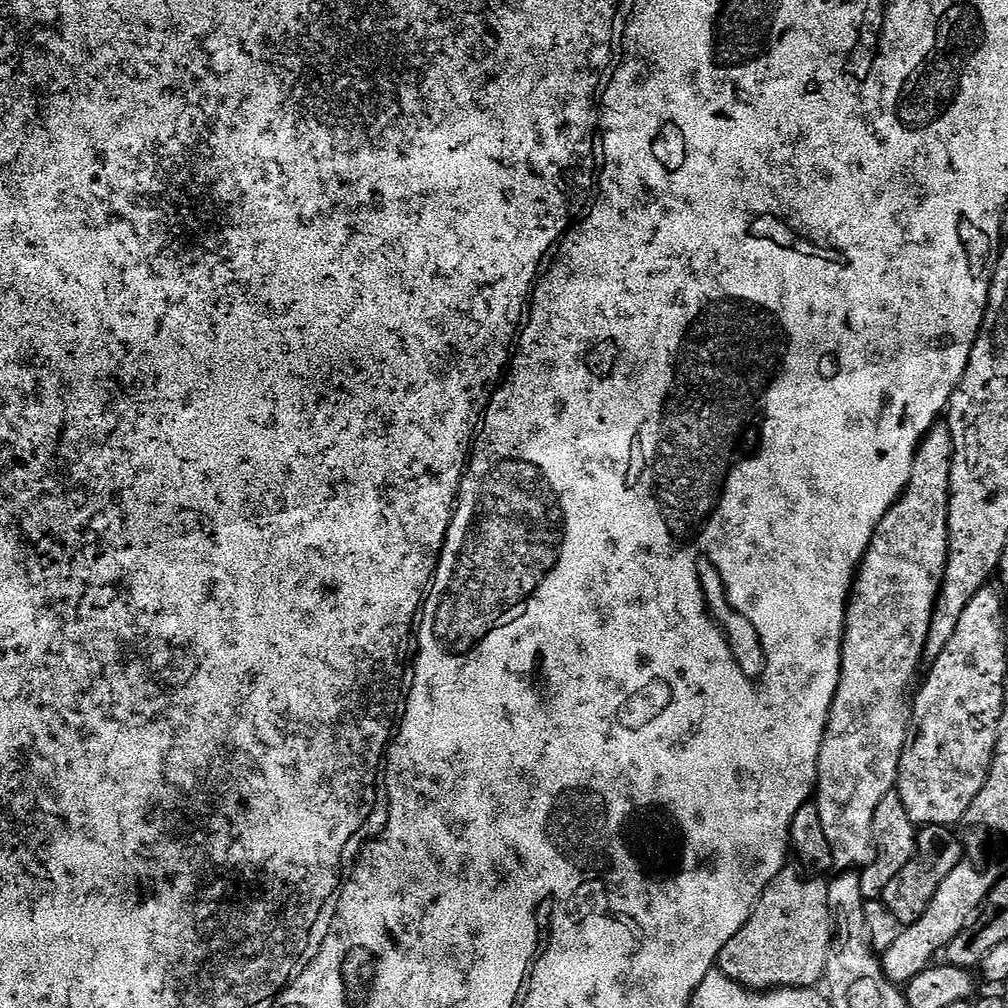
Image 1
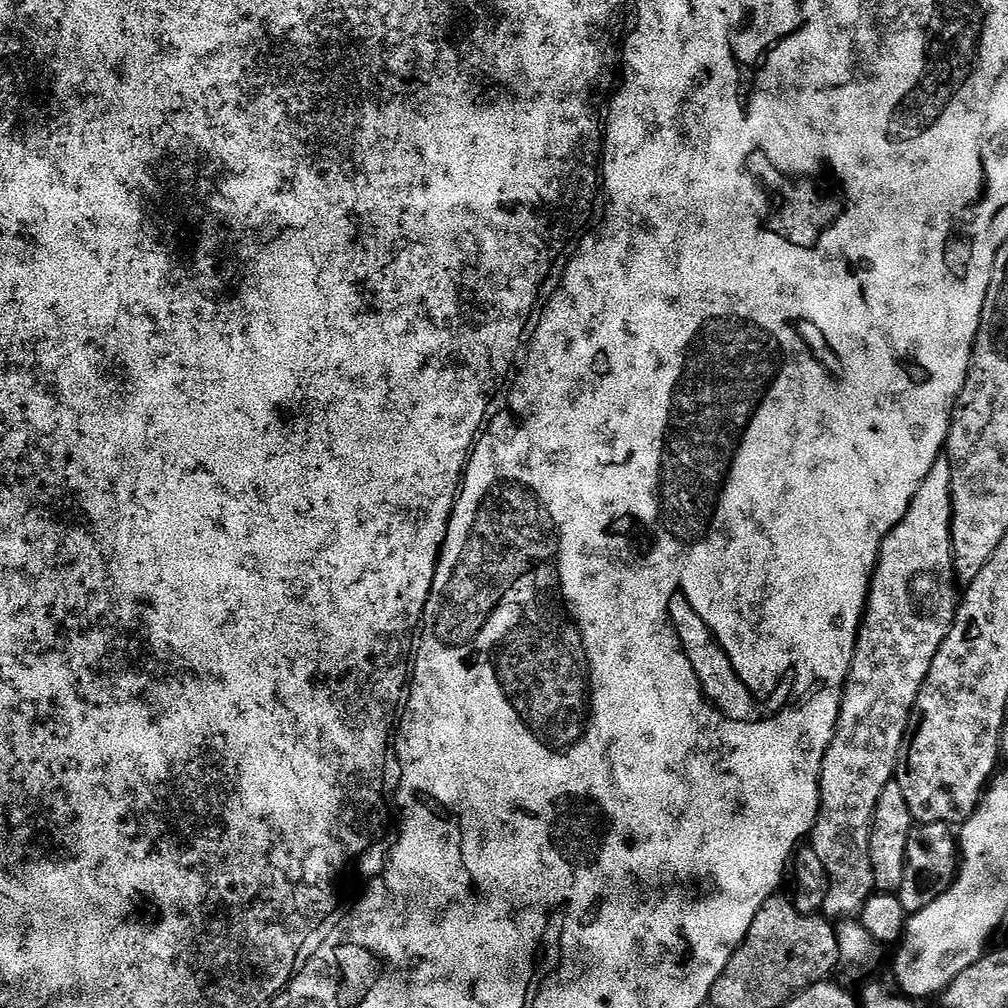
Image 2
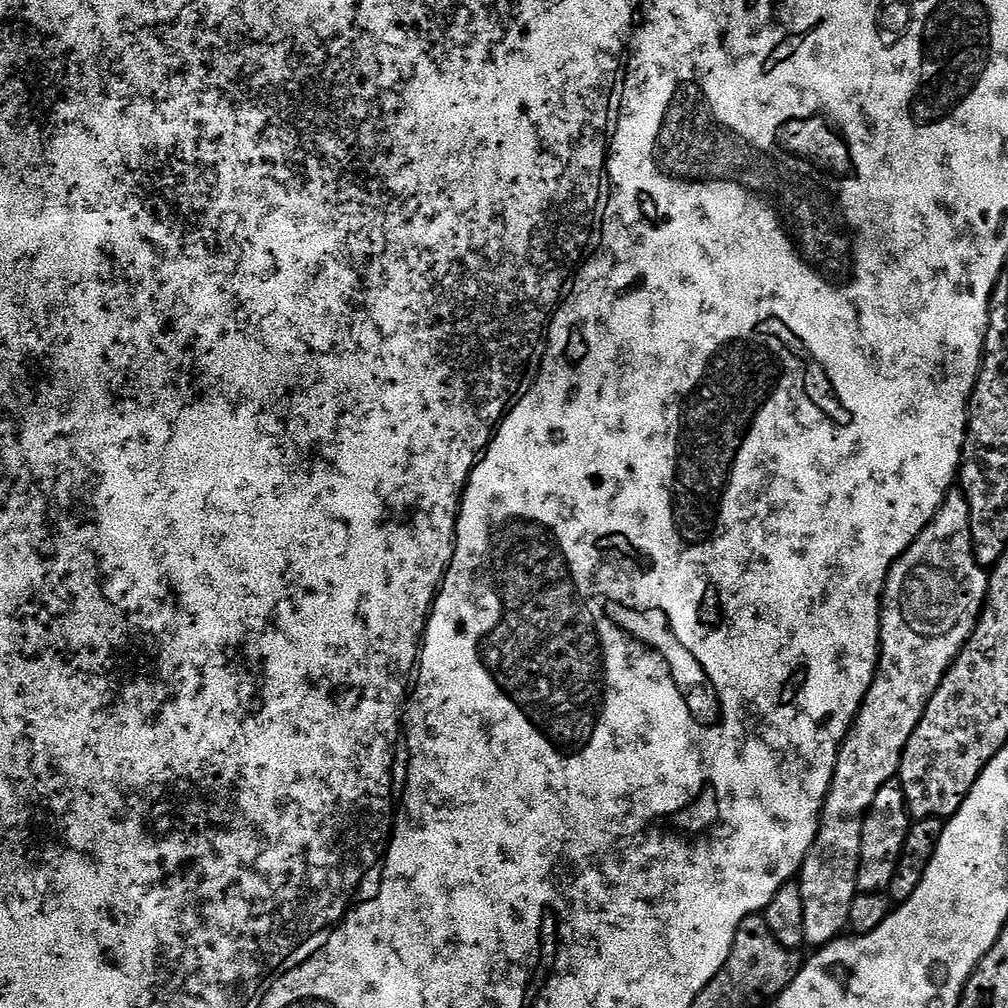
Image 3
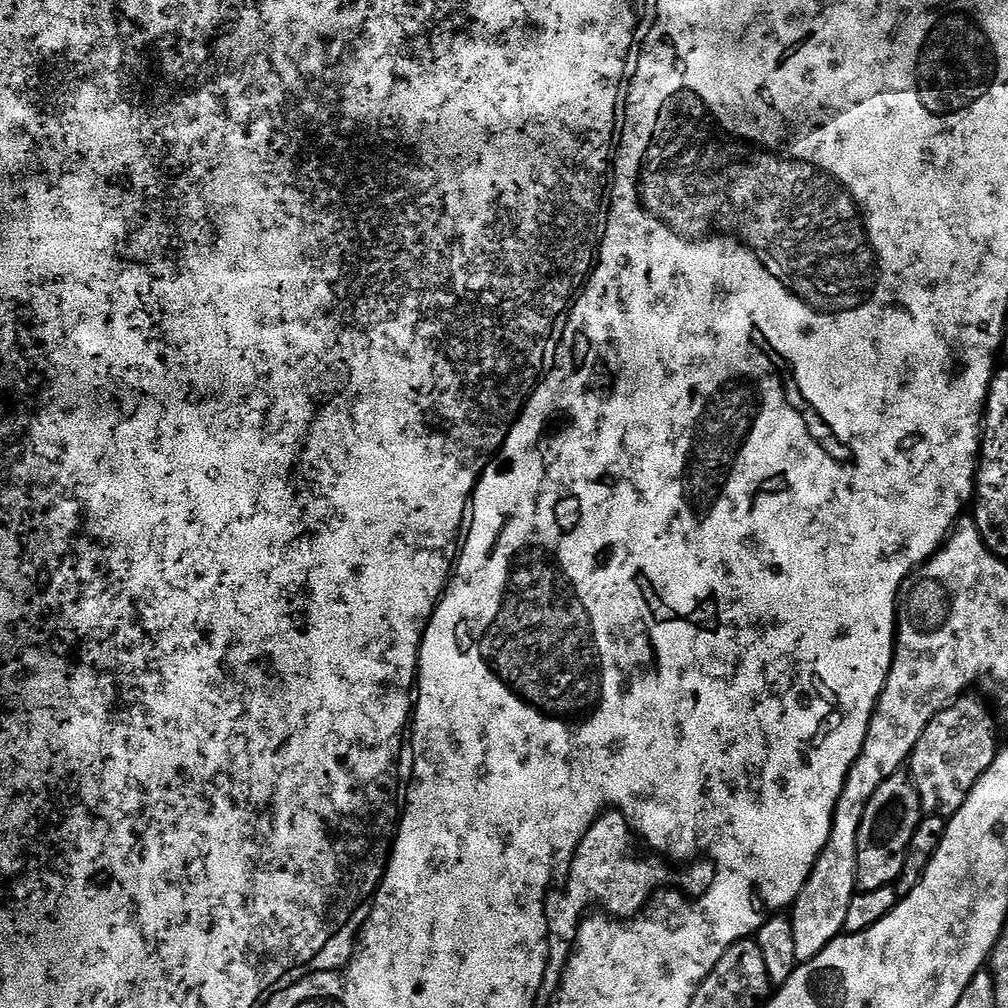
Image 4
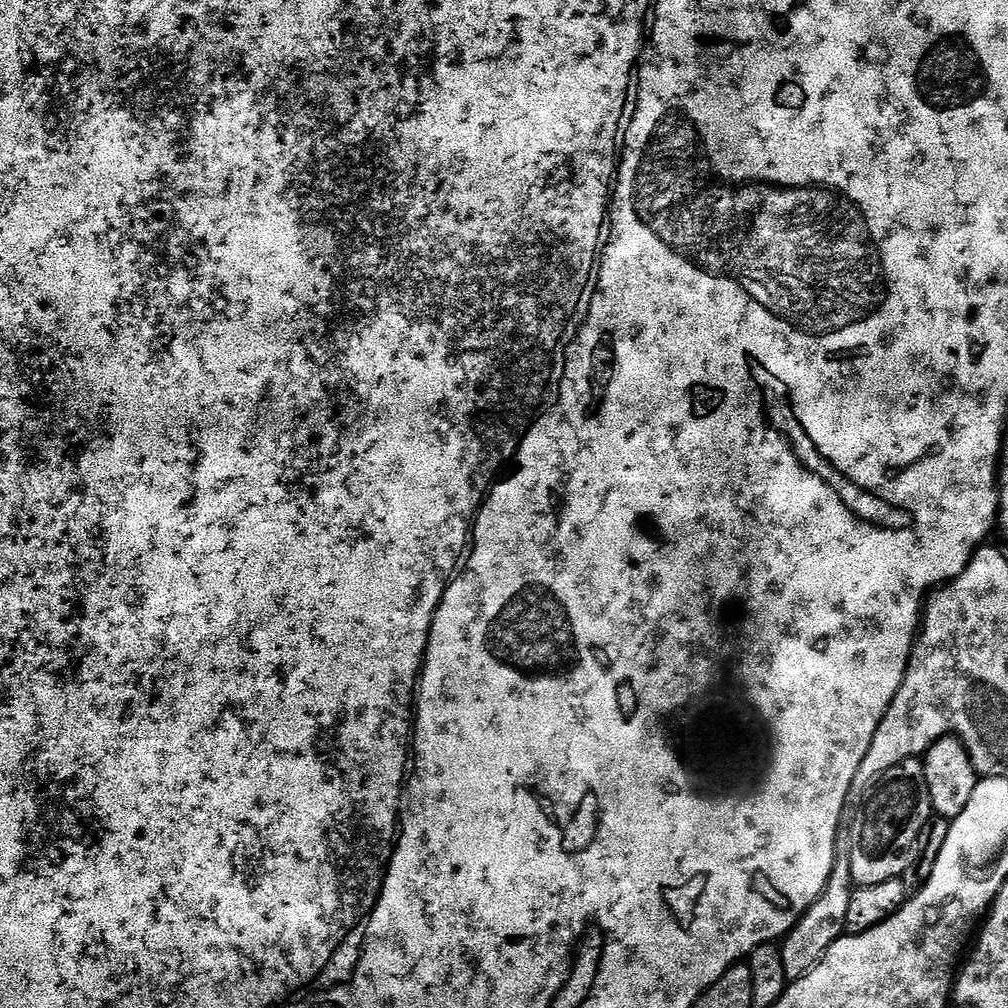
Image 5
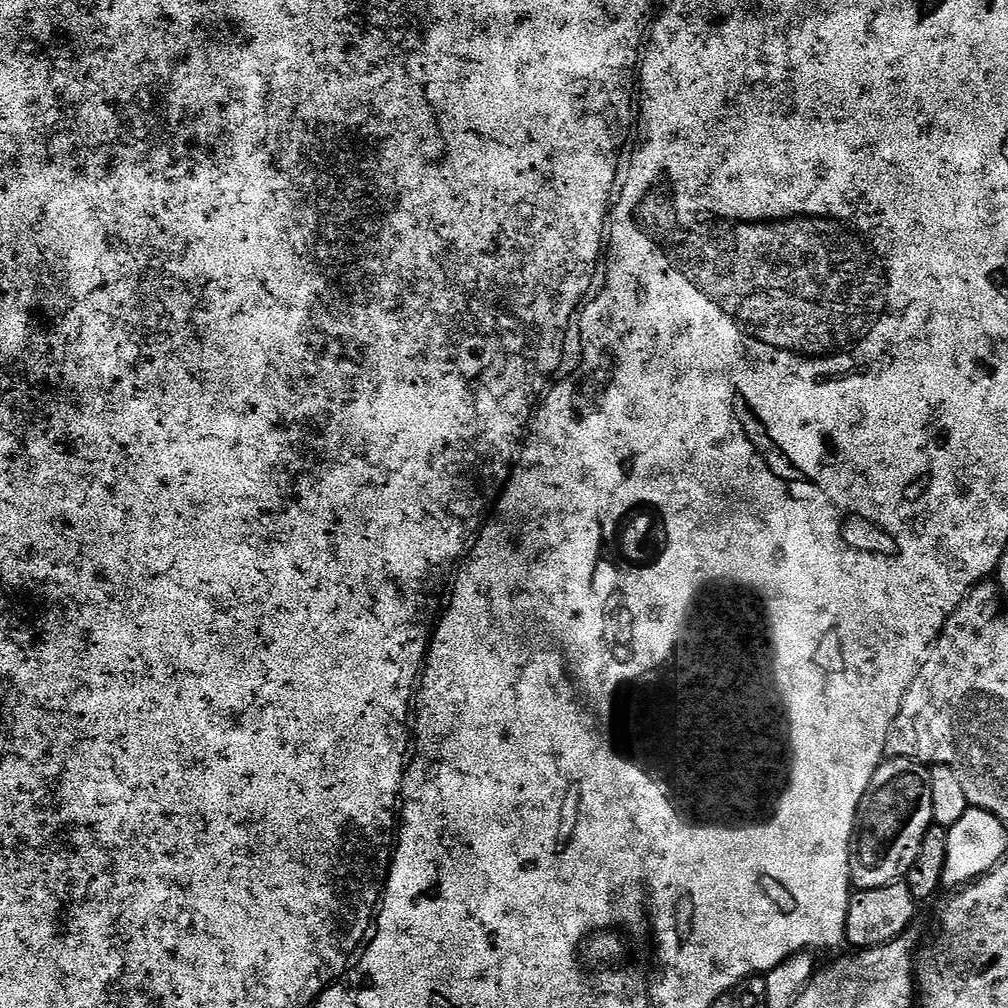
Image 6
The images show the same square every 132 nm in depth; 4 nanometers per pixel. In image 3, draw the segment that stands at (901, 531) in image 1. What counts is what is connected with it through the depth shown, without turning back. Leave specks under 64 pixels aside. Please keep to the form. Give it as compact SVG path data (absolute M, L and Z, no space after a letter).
M953 490L948 493L926 530L922 530L922 534L918 534L911 546L892 563L886 578L884 598L880 602L880 660L876 664L876 677L840 747L832 785L828 797L824 799L824 811L820 814L820 829L814 838L814 846L810 846L806 854L804 867L798 873L805 945L831 944L843 933L840 931L848 928L850 902L854 902L858 895L856 879L864 816L874 802L874 794L878 794L886 782L897 779L900 759L906 742L910 742L910 734L914 734L934 690L938 690L948 668L956 661L976 623L980 621L988 597L988 577L989 573L976 561L972 549L968 499L963 491Z

